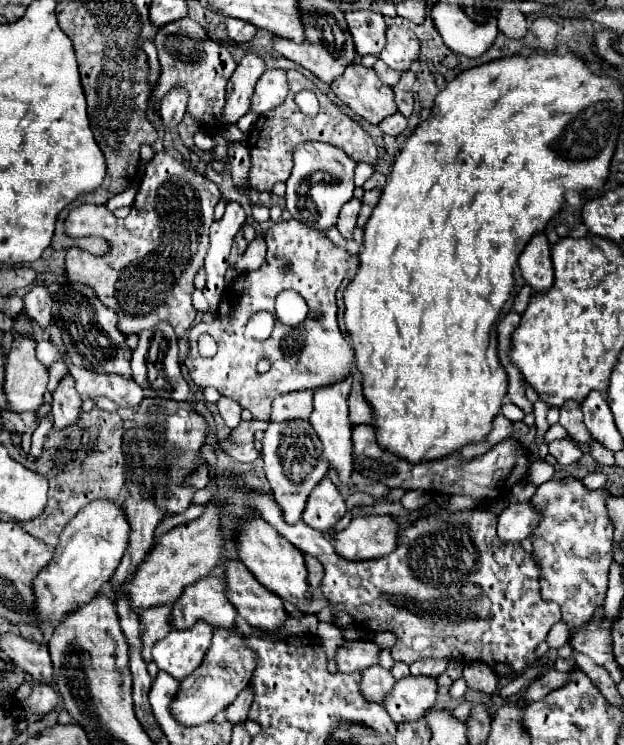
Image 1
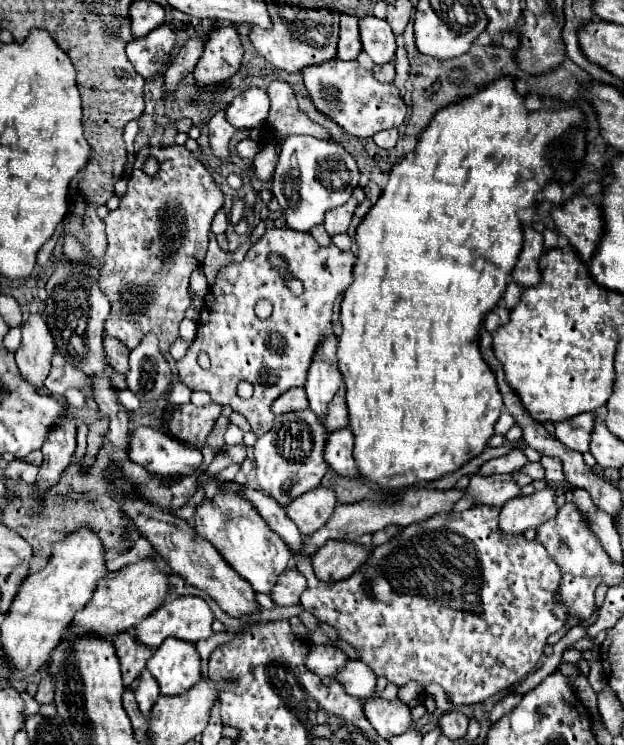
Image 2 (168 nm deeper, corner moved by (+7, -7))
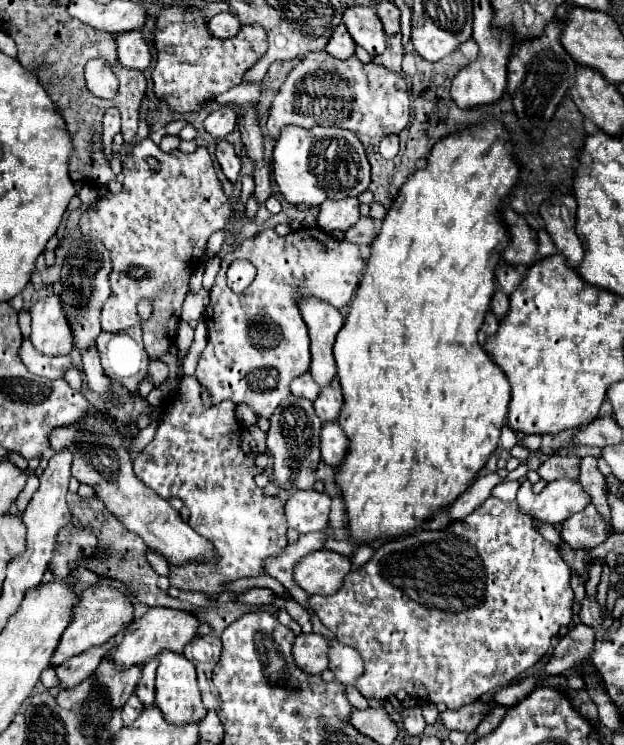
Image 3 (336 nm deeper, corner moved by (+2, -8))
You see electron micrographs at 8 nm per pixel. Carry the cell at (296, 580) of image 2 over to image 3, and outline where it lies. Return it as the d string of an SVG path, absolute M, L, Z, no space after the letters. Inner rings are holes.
M251 588L243 594L239 594L237 602L249 604L249 606L261 606L261 604L271 604L275 600L275 594L269 588Z

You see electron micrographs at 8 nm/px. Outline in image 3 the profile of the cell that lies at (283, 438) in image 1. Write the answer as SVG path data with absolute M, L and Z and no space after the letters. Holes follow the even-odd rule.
M295 396L285 398L273 412L271 428L267 432L267 454L273 458L275 484L285 490L309 490L315 484L315 468L321 460L319 432L321 420L313 410L313 402Z

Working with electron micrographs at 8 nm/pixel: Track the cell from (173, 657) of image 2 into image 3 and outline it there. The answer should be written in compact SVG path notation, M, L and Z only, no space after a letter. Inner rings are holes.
M175 652L159 654L159 668L157 668L157 682L155 682L155 706L161 710L165 720L175 726L201 722L207 716L207 710L201 702L201 694L197 688L195 666L183 654L175 654Z

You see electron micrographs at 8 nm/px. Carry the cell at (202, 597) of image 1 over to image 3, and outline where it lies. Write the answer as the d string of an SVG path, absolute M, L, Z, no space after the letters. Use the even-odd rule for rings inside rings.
M149 608L141 618L135 618L129 624L129 628L125 628L125 640L123 640L123 632L121 632L119 644L115 648L117 652L113 652L113 656L111 656L115 670L121 672L123 668L143 666L151 658L159 656L163 650L183 652L185 644L195 636L197 626L199 626L199 620L189 612L173 610L173 608Z

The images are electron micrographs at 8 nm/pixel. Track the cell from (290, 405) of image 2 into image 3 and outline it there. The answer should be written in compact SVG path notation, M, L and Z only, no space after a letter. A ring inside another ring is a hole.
M305 372L303 376L297 376L297 380L293 380L293 384L291 384L291 392L293 392L293 396L307 398L307 400L311 400L311 402L319 396L317 382L313 382L313 378L311 378L309 372Z

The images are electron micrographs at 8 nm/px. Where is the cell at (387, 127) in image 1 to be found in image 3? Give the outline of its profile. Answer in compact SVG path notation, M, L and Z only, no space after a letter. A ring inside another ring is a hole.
M395 134L385 136L381 140L381 144L379 144L379 152L381 152L381 156L385 160L393 160L397 156L397 152L399 152L399 136L395 136Z

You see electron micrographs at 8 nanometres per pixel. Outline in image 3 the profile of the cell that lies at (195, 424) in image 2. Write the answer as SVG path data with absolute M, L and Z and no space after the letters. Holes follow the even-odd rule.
M183 376L175 398L163 404L163 412L159 418L159 426L151 444L137 454L133 460L133 470L137 478L147 484L153 492L163 499L181 498L185 506L191 510L191 526L197 534L207 538L215 548L215 562L197 560L185 562L181 566L169 564L169 582L173 588L183 592L201 592L209 598L223 592L225 582L233 582L237 578L259 576L265 558L279 554L287 546L287 524L285 510L277 496L265 496L261 488L255 484L255 476L261 474L255 466L255 458L247 456L241 450L241 422L235 416L235 404L225 400L217 406L205 408L199 394L199 382L195 376Z

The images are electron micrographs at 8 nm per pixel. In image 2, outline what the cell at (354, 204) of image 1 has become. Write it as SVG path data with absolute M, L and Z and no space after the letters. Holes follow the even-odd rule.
M348 199L348 203L344 203L342 207L336 207L336 209L330 209L326 213L326 219L324 219L324 227L328 231L328 235L338 235L338 233L346 233L348 225L350 225L350 219L354 215L354 209L356 209L358 201L354 199Z

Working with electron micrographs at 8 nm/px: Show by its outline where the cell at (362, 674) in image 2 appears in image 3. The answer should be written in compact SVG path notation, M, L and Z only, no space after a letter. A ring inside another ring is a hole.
M331 640L329 642L329 670L341 684L355 684L363 674L363 660L357 650Z

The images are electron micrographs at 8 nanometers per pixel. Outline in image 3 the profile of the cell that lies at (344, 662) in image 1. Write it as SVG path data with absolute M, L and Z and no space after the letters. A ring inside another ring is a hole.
M299 634L293 642L293 660L297 668L309 674L323 674L329 668L327 638L319 634Z

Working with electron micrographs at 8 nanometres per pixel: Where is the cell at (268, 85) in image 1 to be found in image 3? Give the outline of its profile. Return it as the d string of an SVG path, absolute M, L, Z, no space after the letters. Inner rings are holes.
M221 106L219 110L211 112L211 114L203 120L203 128L205 128L207 134L211 134L211 138L221 140L221 138L225 138L229 132L235 130L237 118L239 118L237 110L229 108L229 106Z

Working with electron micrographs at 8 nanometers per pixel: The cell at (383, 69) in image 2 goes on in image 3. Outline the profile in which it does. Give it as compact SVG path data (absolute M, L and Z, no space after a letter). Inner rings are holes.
M397 32L395 36L387 38L387 48L381 56L375 56L375 64L381 64L393 72L401 72L401 58L403 58L403 34Z

